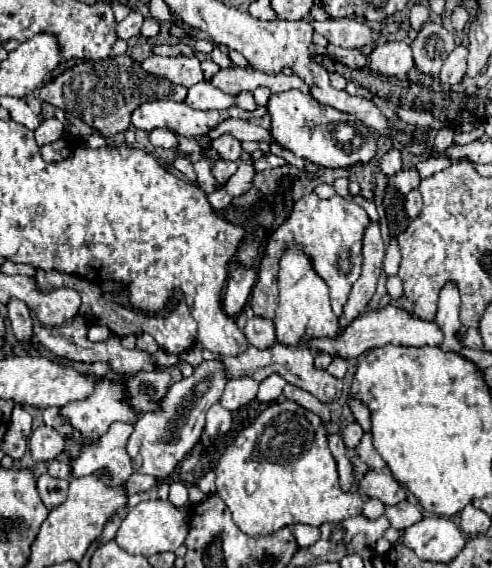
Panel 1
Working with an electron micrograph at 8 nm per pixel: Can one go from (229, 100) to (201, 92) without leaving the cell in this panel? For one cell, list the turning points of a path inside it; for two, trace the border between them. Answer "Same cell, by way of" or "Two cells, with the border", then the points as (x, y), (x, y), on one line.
Same cell, by way of (215, 94)

